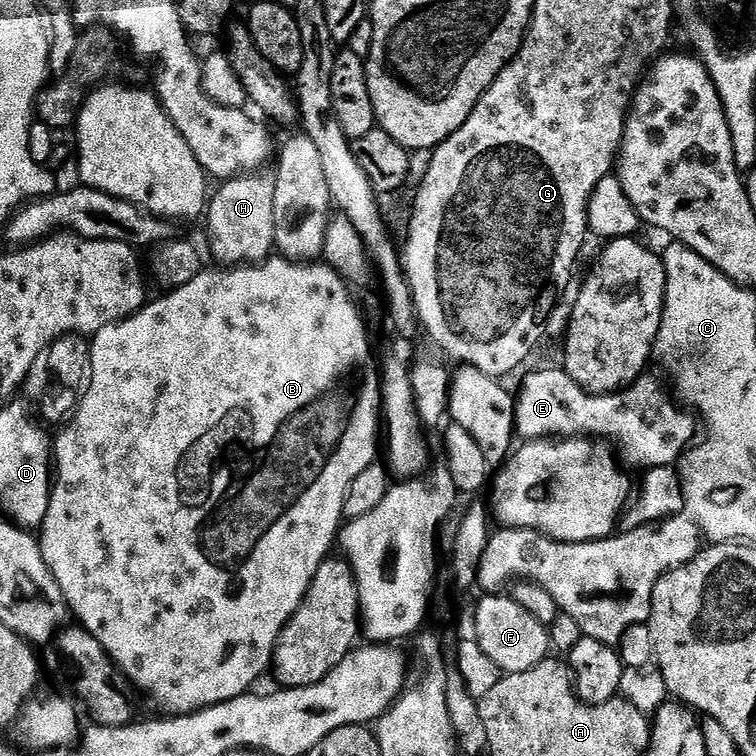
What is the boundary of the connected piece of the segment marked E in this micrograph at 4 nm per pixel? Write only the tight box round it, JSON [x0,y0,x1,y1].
[515,367,697,470]

